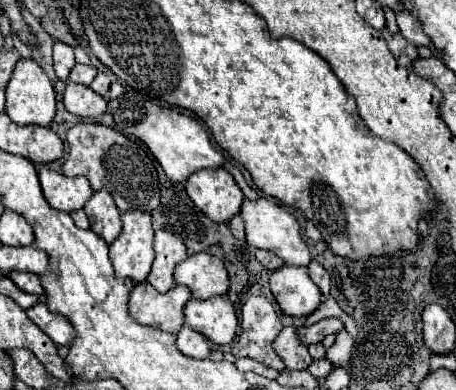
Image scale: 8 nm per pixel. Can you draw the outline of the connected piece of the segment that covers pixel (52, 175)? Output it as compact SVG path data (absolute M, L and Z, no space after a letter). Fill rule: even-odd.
M49 168L39 170L39 182L49 206L61 212L73 212L83 208L93 194L93 188L89 186L87 178L81 178L81 176L67 178Z

